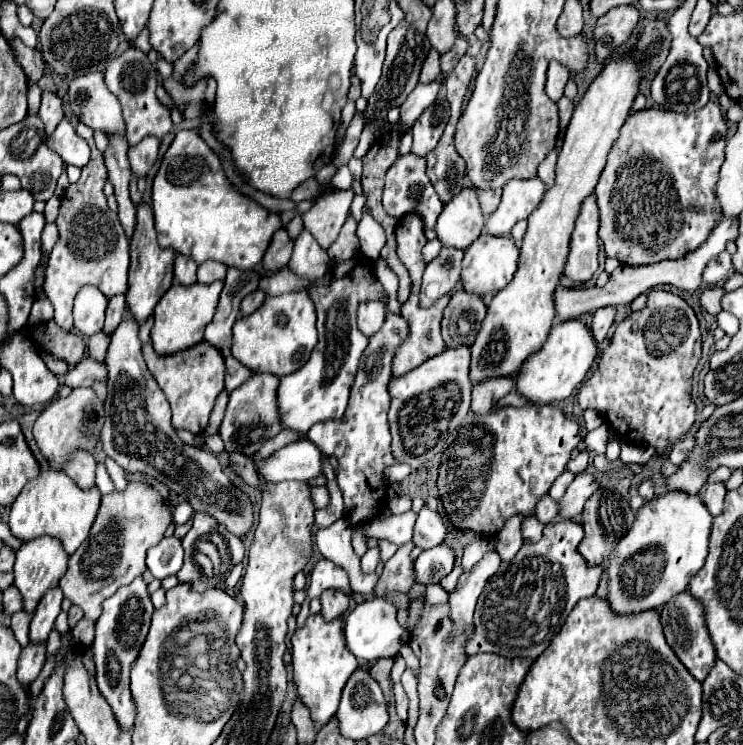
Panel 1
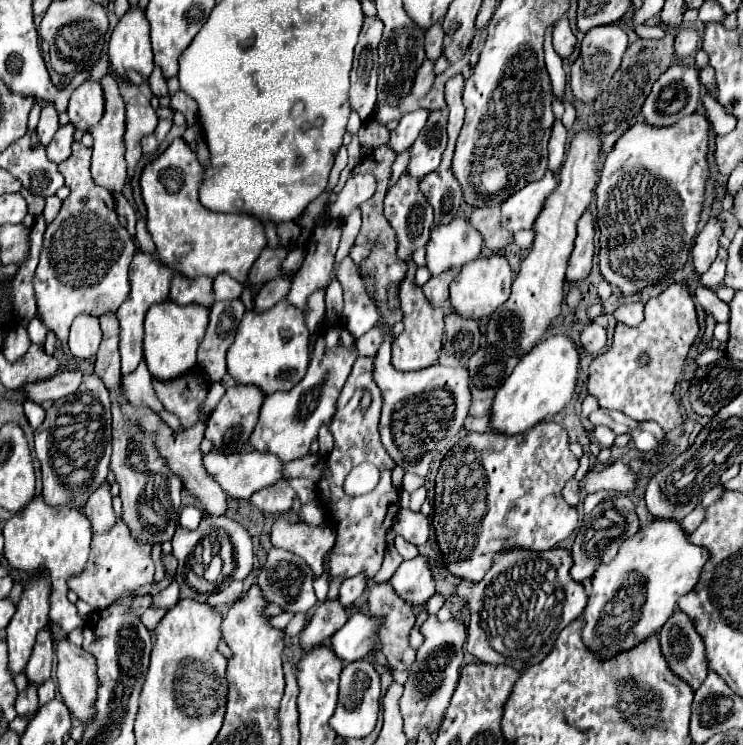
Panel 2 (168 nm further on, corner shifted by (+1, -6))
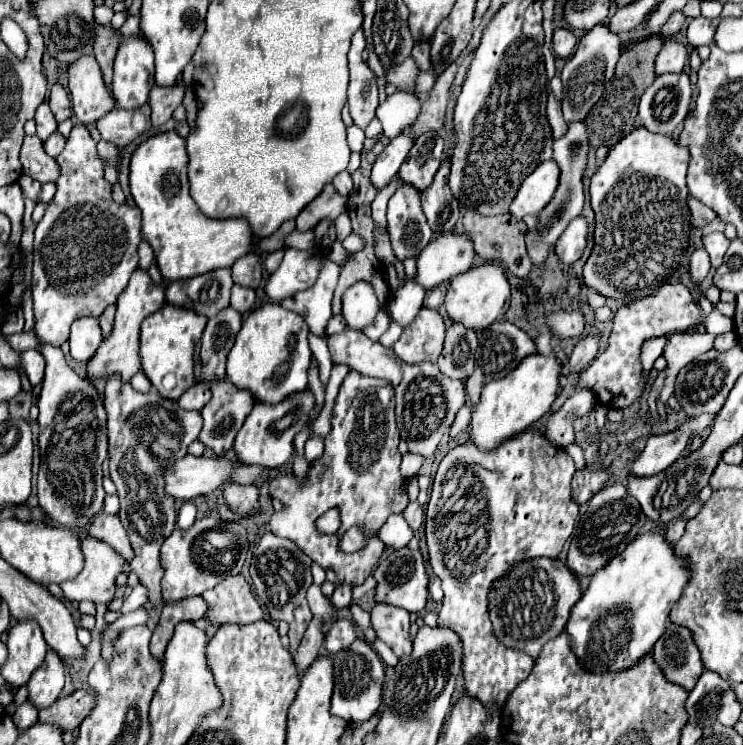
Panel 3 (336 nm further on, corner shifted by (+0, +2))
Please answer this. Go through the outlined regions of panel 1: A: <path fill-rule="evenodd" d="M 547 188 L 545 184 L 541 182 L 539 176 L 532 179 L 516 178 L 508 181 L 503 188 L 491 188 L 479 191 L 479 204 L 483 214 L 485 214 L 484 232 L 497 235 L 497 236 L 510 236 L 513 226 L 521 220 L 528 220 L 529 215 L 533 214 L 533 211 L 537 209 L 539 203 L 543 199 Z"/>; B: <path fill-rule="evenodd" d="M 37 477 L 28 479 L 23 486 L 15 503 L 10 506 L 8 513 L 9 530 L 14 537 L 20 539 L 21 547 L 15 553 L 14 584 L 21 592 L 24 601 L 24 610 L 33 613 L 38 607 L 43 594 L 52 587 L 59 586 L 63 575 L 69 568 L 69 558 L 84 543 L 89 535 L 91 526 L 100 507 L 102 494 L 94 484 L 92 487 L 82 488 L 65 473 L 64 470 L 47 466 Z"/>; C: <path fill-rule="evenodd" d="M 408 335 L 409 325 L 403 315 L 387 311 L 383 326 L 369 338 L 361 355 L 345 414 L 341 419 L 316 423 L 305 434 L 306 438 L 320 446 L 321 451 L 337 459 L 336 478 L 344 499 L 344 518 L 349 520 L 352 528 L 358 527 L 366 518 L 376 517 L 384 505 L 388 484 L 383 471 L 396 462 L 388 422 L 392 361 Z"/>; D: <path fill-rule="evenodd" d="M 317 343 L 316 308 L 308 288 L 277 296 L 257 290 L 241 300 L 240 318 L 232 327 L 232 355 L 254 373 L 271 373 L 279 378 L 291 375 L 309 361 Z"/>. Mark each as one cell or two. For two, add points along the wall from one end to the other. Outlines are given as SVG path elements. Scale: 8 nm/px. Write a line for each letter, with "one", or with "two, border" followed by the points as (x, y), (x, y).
A: two, border (502, 189), (500, 200), (494, 211), (486, 217)
B: two, border (22, 541), (46, 534), (56, 536), (69, 556)
C: one
D: two, border (266, 295), (253, 312), (240, 316)

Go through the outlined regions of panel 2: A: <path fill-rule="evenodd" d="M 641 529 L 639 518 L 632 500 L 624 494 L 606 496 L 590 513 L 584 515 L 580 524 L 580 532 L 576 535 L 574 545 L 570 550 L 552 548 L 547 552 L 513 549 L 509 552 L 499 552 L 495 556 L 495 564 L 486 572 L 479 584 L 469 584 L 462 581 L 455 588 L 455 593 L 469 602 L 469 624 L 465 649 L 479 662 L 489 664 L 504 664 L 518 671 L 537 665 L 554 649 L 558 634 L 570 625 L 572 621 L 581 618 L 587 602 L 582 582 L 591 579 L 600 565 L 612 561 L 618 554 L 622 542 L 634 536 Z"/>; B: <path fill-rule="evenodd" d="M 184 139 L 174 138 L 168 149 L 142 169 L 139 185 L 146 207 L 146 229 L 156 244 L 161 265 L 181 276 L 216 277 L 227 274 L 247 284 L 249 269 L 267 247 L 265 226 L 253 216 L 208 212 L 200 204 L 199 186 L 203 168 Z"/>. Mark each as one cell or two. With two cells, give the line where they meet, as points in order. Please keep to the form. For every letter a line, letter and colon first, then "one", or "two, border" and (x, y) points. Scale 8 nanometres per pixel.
A: two, border (570, 550), (572, 564), (569, 574), (581, 584)
B: one

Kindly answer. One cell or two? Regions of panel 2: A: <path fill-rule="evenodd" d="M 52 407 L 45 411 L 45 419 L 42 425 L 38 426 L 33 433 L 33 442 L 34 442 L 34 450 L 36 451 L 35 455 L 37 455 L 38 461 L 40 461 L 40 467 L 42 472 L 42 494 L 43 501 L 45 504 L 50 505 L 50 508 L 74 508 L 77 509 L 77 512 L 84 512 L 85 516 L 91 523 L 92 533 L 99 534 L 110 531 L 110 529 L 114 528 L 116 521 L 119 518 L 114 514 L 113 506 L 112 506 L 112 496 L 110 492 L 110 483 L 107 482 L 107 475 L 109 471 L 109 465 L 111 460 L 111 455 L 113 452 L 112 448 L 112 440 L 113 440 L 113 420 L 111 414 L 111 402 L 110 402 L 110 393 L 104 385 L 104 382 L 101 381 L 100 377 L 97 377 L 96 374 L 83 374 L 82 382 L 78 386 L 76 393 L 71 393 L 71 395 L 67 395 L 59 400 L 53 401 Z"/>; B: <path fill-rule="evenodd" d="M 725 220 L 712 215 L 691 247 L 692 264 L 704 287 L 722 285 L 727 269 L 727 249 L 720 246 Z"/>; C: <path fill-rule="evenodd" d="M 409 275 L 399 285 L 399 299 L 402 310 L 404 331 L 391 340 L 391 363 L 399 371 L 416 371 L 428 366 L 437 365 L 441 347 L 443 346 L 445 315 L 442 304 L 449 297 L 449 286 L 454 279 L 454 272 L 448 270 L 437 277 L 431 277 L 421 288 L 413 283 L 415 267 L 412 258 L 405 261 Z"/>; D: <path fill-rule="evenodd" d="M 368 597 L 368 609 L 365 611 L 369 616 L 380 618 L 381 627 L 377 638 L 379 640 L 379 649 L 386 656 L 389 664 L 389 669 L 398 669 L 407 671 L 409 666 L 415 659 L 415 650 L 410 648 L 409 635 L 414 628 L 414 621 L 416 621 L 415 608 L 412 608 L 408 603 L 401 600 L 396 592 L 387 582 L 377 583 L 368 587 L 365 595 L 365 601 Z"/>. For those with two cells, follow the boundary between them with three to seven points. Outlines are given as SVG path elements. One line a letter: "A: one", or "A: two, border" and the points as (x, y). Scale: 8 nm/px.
A: two, border (106, 482), (87, 499), (83, 511)
B: two, border (721, 246), (709, 267), (699, 276)
C: two, border (421, 288), (424, 298), (429, 304), (441, 307)
D: one

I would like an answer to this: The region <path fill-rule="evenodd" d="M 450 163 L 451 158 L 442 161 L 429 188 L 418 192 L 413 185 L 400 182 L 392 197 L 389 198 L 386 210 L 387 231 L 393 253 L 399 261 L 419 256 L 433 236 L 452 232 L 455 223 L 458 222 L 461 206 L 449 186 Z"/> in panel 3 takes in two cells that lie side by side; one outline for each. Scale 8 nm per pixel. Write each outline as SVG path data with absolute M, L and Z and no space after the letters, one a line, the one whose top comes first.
M450 159L442 161L432 185L420 191L420 201L433 236L452 232L460 218L460 204L449 186Z
M400 182L389 198L386 210L387 231L393 253L399 261L419 256L433 238L420 201L420 192Z

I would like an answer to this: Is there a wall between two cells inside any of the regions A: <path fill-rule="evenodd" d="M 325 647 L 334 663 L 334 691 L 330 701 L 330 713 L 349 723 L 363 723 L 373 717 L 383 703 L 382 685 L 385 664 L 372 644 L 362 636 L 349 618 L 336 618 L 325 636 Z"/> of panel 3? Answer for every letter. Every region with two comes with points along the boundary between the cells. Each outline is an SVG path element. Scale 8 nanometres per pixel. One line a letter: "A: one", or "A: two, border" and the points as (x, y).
A: two, border (360, 636), (345, 648), (331, 655)

